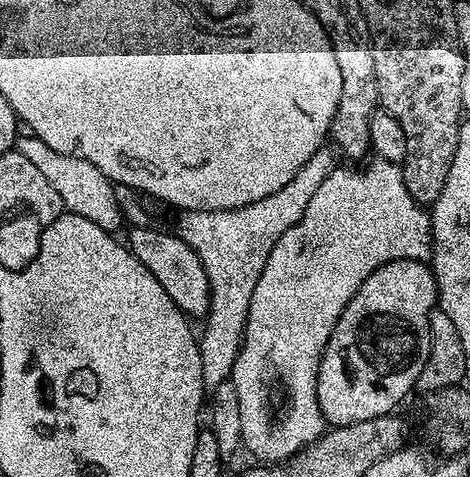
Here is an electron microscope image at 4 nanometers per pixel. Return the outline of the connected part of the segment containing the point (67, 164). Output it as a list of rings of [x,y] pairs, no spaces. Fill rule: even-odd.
[[[29,137],[29,140],[23,144],[23,150],[25,155],[38,166],[43,177],[47,177],[51,185],[55,185],[55,193],[59,193],[68,214],[87,217],[87,221],[95,221],[99,229],[110,233],[116,232],[117,226],[122,226],[123,216],[113,192],[115,185],[98,167],[91,165],[91,161],[83,161],[74,155],[57,153],[42,139],[36,137]]]

